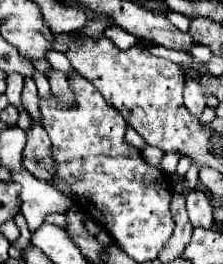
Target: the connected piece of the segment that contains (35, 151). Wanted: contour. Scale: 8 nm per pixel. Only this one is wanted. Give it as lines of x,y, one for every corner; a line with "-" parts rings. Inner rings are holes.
31,118
31,128
25,130
27,134
27,146
23,150
23,166
39,180
51,182
55,168
53,168
53,158
51,158
51,142
45,132
45,128

